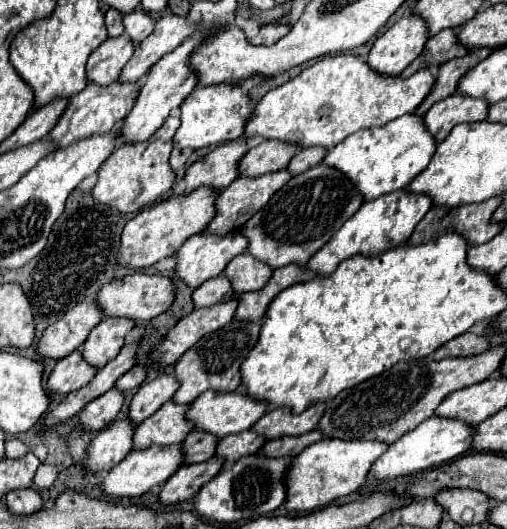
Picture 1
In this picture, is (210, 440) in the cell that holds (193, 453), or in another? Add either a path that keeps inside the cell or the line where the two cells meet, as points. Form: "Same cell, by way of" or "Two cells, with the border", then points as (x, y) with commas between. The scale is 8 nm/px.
Same cell, by way of (200, 448)

